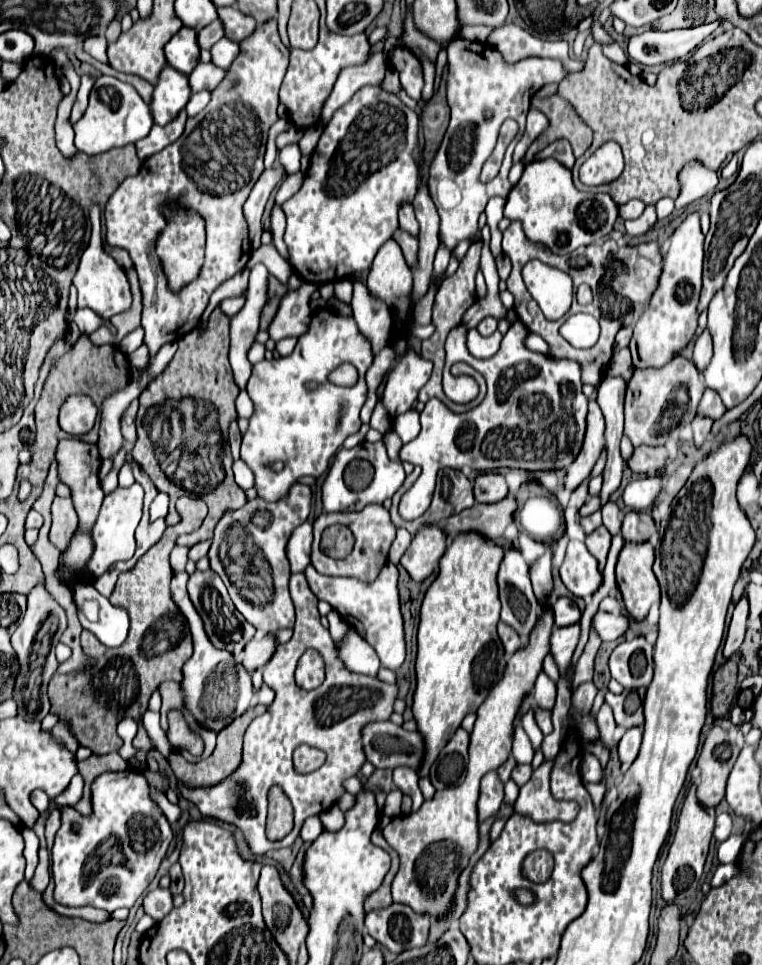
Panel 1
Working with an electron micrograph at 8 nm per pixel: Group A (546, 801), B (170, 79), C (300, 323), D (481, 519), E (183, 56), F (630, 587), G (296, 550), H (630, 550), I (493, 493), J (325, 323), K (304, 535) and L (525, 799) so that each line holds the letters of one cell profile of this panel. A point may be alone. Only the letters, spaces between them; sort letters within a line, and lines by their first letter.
A L
B
C
D
E
F H
G K
I
J

